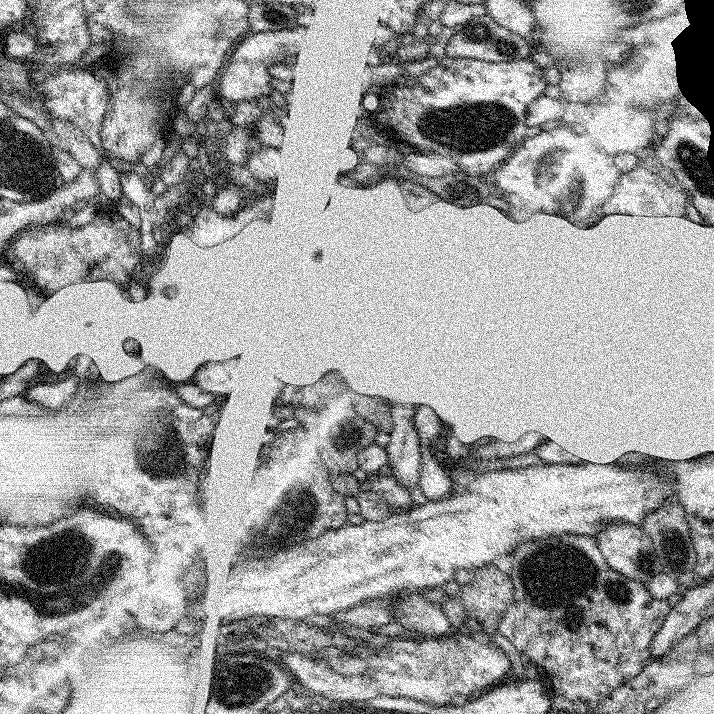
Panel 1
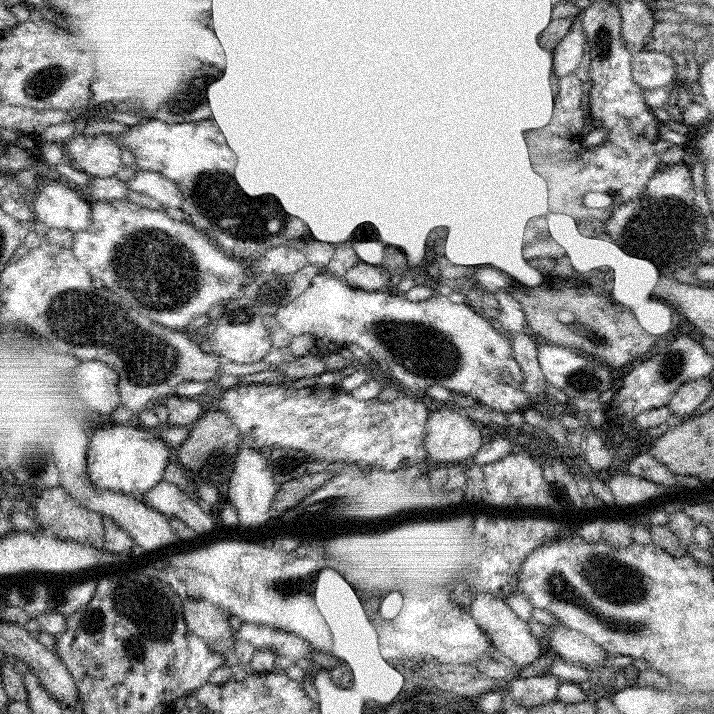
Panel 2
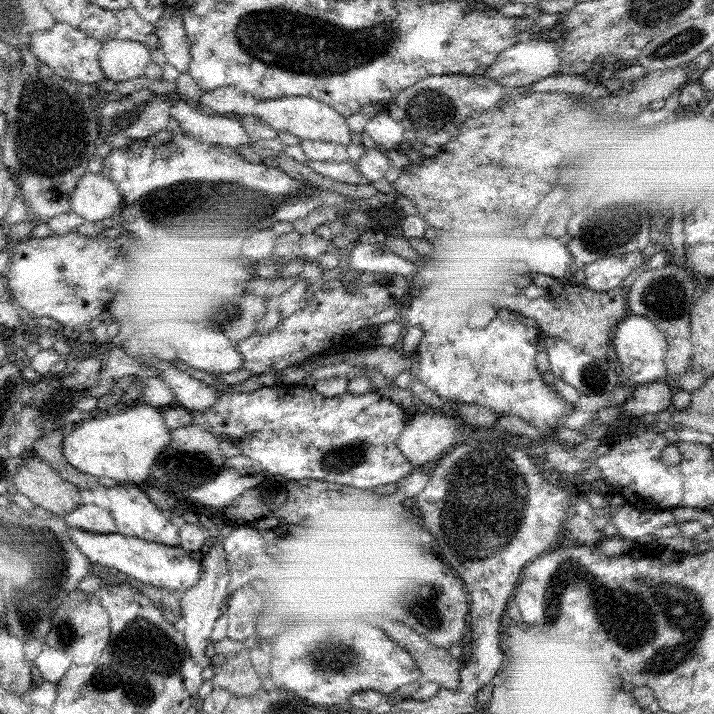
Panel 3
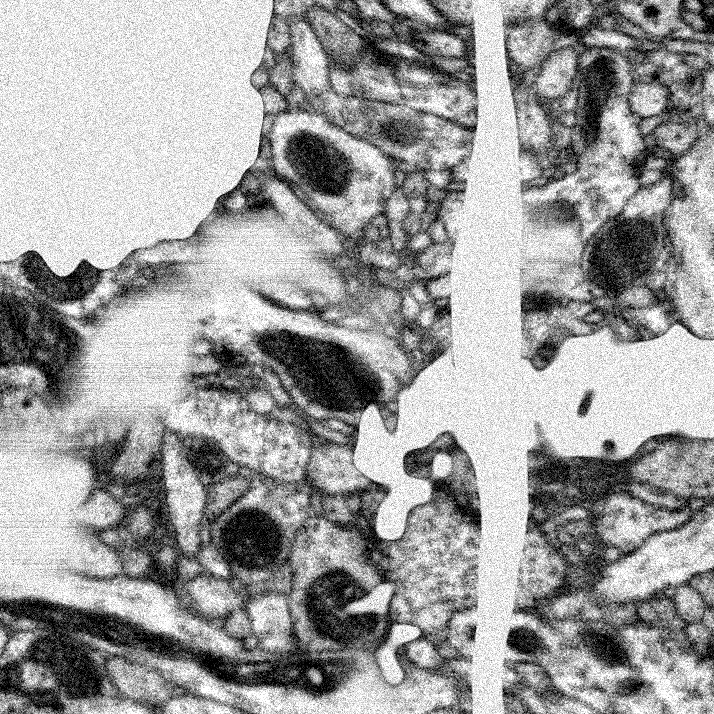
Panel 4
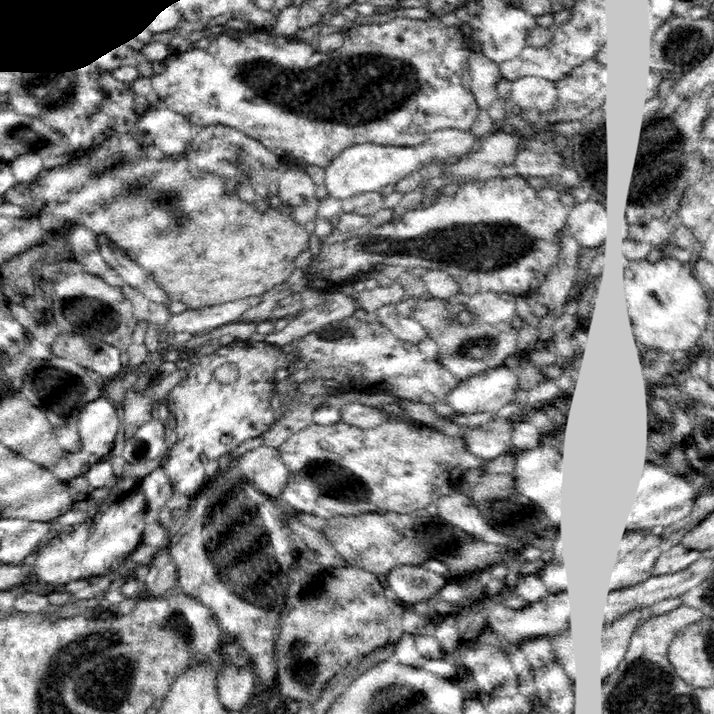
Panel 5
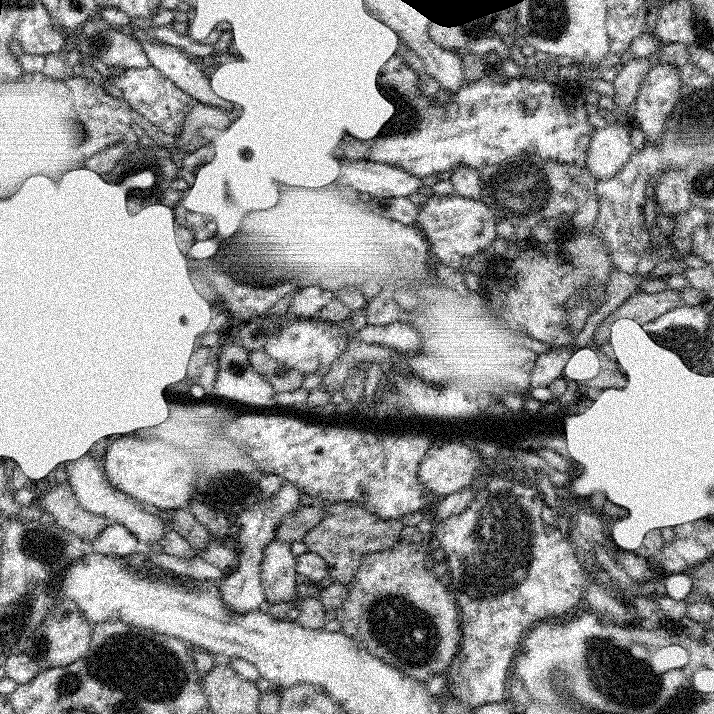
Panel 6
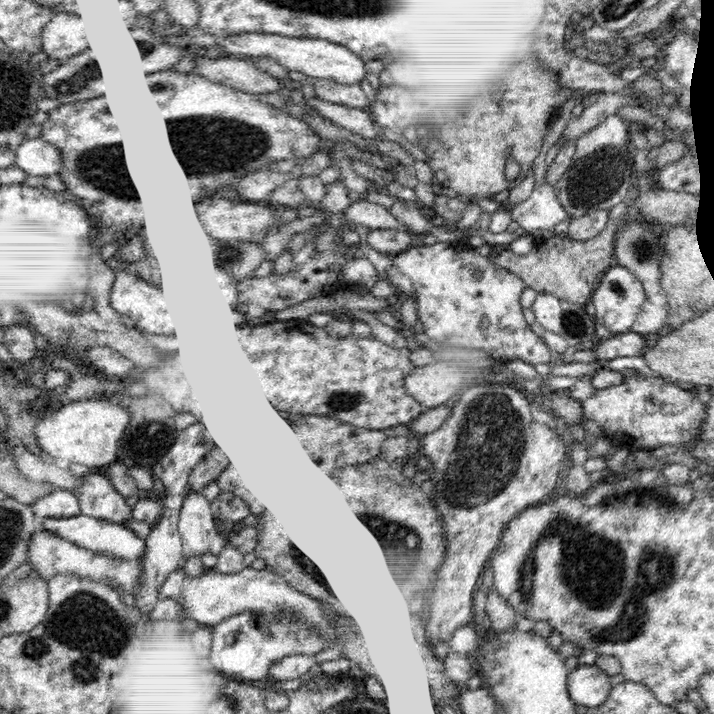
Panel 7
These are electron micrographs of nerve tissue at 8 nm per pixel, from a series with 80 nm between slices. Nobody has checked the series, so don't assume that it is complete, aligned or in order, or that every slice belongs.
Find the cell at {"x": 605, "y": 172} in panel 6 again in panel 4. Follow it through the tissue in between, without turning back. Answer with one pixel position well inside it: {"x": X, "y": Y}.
{"x": 555, "y": 81}

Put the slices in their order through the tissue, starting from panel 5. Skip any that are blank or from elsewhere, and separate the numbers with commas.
5, 3, 7, 6, 1, 2, 4

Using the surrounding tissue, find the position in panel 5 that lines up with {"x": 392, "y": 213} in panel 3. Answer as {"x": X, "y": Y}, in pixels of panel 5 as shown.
{"x": 315, "y": 271}

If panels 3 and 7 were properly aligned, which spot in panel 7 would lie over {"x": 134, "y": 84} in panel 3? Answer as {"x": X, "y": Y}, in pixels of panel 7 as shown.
{"x": 81, "y": 54}

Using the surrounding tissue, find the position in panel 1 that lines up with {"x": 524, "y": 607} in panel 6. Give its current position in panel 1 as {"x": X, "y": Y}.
{"x": 135, "y": 494}

